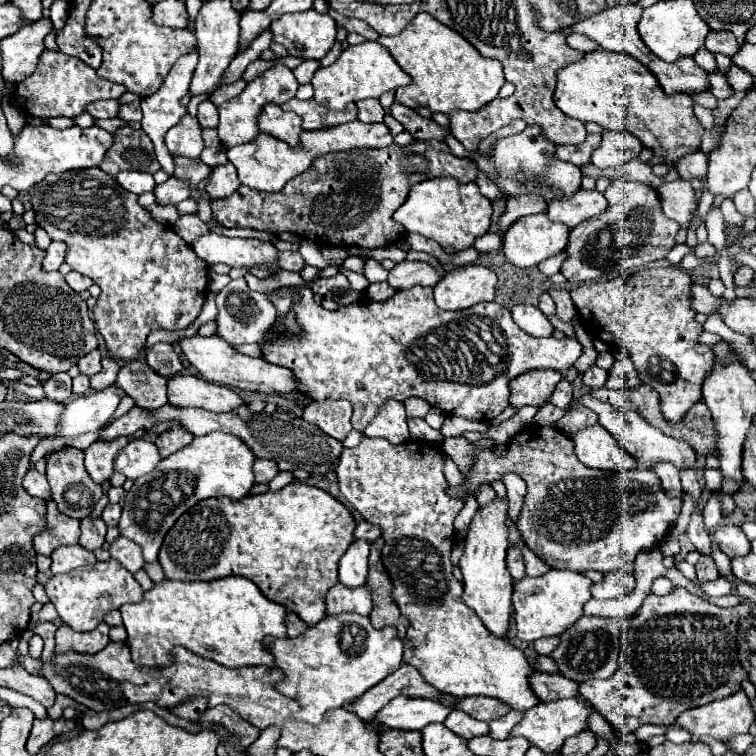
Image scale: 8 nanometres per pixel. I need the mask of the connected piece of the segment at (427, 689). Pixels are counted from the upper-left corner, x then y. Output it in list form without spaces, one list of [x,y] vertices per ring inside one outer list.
[[[403,662],[401,668],[397,672],[393,672],[393,676],[387,676],[381,684],[377,684],[377,688],[373,688],[373,692],[367,692],[367,696],[357,700],[357,704],[349,704],[349,710],[355,712],[357,716],[361,716],[361,720],[371,720],[373,712],[377,712],[377,708],[383,708],[397,696],[431,698],[449,708],[457,708],[457,702],[459,702],[457,696],[451,696],[451,694],[445,694],[445,692],[433,688],[427,680],[423,680],[421,672],[415,666],[409,666]]]

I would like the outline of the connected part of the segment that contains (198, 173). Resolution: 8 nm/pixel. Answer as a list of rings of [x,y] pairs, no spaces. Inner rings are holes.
[[[175,158],[175,176],[177,178],[187,178],[193,184],[193,192],[191,198],[199,200],[199,192],[197,192],[197,184],[209,174],[209,166],[203,164],[201,160],[177,160]]]

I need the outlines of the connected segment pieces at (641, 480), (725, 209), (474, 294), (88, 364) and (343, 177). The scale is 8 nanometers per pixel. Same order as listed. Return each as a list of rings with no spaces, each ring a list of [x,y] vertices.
[[[537,424],[511,436],[501,456],[493,448],[479,450],[471,470],[463,474],[461,486],[449,484],[447,492],[459,500],[467,500],[469,494],[477,496],[483,484],[501,480],[503,470],[515,470],[527,484],[523,508],[517,518],[523,540],[543,562],[559,570],[633,572],[635,556],[641,550],[659,546],[683,508],[683,498],[665,492],[651,470],[601,472],[589,468],[577,460],[569,436],[557,428]]]
[[[725,199],[720,205],[720,210],[725,222],[739,225],[745,221],[745,217],[737,212],[732,199]]]
[[[461,266],[443,276],[435,288],[435,302],[441,310],[465,310],[495,298],[497,276],[485,266]]]
[[[91,350],[89,354],[85,354],[79,362],[77,362],[81,374],[87,374],[87,376],[93,376],[101,370],[101,356],[99,356],[99,350]]]
[[[413,140],[407,146],[391,144],[387,148],[327,152],[315,158],[307,172],[289,180],[277,194],[239,186],[233,196],[211,204],[213,220],[225,228],[253,228],[271,234],[287,230],[321,246],[381,248],[395,244],[405,234],[401,224],[391,216],[407,200],[411,186],[439,176],[467,184],[475,182],[477,168],[471,160],[453,156],[441,140]]]

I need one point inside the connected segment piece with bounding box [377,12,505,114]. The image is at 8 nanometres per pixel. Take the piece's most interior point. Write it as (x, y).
(448, 74)

